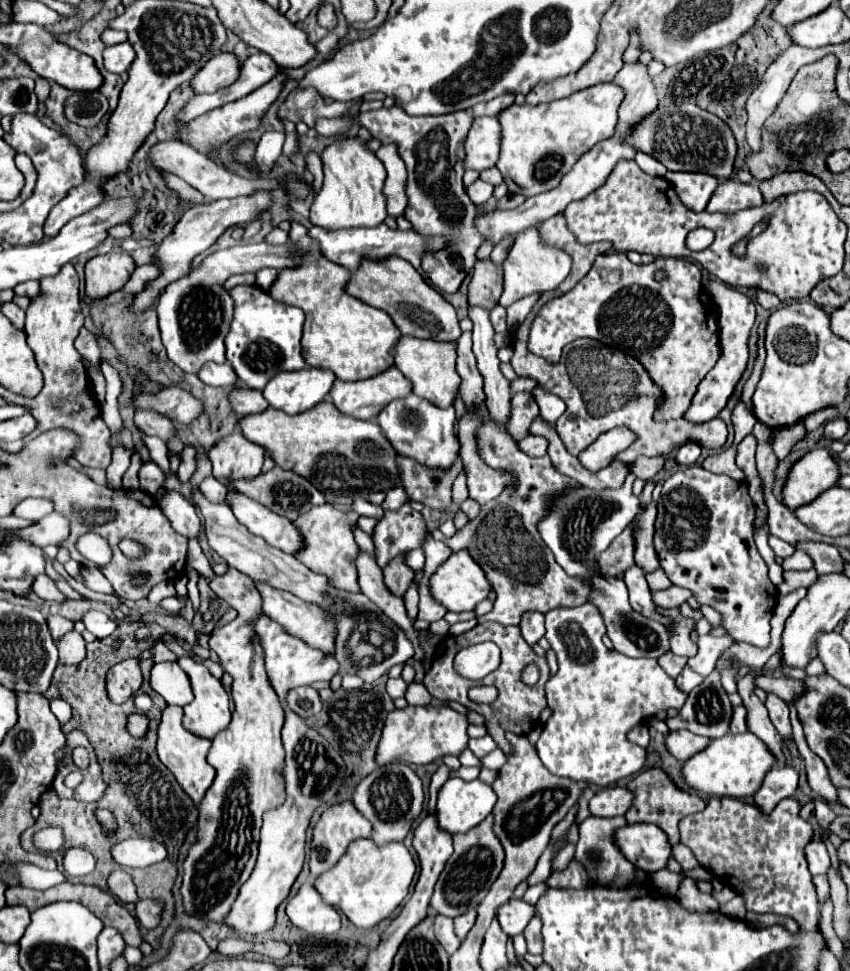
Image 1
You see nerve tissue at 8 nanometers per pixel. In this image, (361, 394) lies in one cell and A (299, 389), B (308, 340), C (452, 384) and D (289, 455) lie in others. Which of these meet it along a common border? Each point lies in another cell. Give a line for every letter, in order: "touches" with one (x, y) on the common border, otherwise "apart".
A: touches (331, 388)
B: touches (364, 378)
C: touches (405, 377)
D: touches (348, 414)

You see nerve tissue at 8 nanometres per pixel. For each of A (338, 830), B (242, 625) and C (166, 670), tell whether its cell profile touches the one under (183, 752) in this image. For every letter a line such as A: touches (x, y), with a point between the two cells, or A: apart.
A: apart
B: touches (213, 768)
C: touches (175, 705)

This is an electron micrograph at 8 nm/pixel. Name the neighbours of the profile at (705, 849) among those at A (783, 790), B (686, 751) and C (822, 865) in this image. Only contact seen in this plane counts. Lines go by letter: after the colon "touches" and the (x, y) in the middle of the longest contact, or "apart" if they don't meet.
A: touches (773, 807)
B: apart
C: touches (805, 855)

